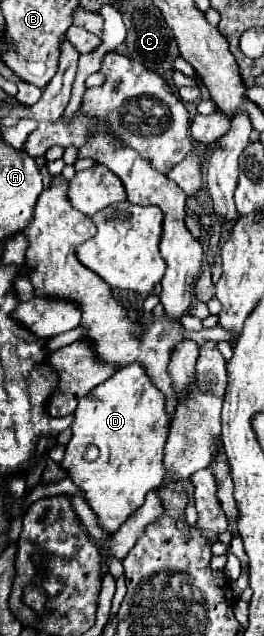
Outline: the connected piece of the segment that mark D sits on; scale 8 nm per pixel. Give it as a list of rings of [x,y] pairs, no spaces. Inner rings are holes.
[[[138,362],[118,368],[114,376],[98,384],[98,388],[90,390],[90,394],[78,402],[74,410],[72,438],[66,444],[64,460],[60,464],[62,468],[68,470],[72,482],[84,490],[86,502],[98,514],[98,522],[104,530],[116,532],[118,526],[144,504],[146,494],[162,486],[162,476],[164,476],[162,460],[164,460],[164,446],[168,432],[170,432],[170,416],[166,412],[166,396],[162,396],[162,392],[152,384],[150,376],[146,374],[146,368]],[[90,446],[98,448],[96,458],[86,458]]]

